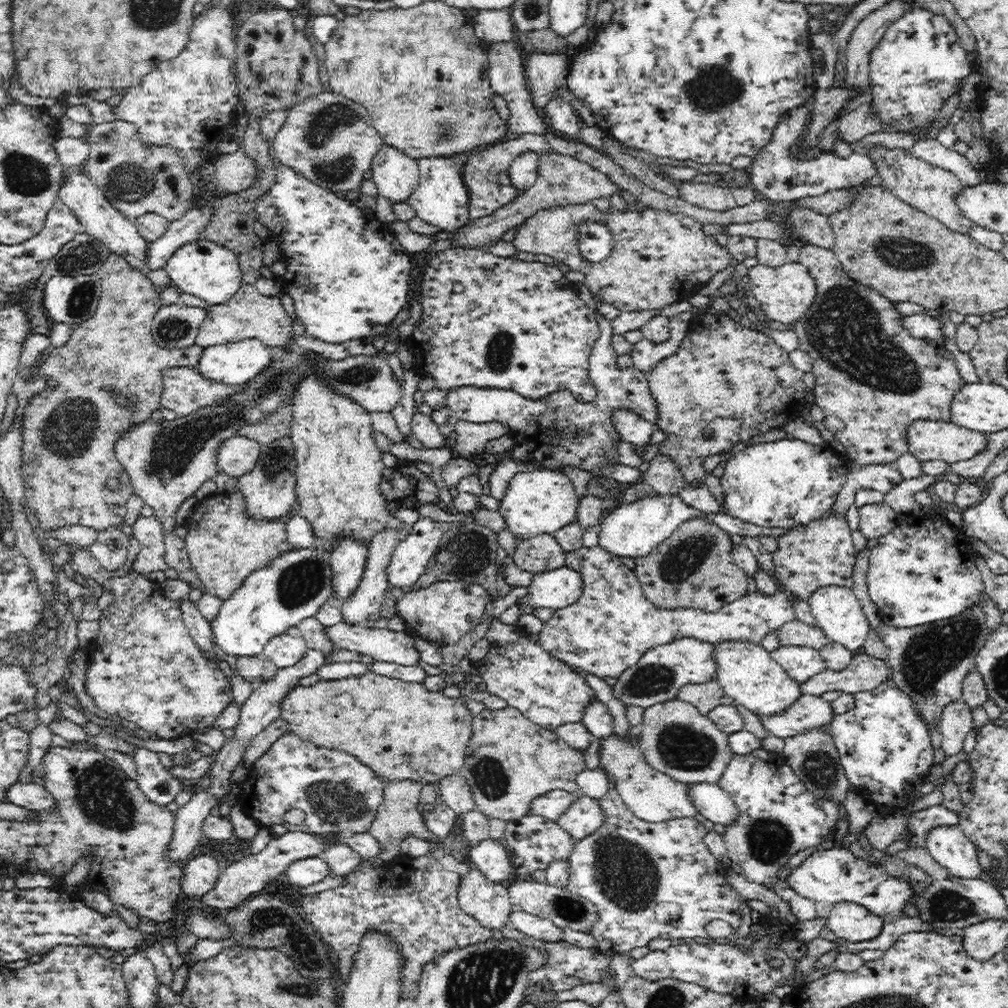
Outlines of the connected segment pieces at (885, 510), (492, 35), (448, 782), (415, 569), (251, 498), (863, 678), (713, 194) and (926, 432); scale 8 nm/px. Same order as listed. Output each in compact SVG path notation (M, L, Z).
M885 502L859 508L857 529L866 540L879 539L894 528L897 515Z
M484 10L474 18L476 36L488 46L514 42L514 28L507 10Z
M458 774L443 777L438 782L440 790L439 801L442 801L448 808L457 815L464 814L475 808L471 791L468 784Z
M419 516L409 534L398 543L388 565L389 584L398 588L412 587L431 560L445 532L452 524Z
M290 435L280 436L262 448L263 453L258 456L256 466L249 473L239 477L237 486L244 492L247 507L252 514L260 517L285 517L286 512L291 510L296 500L296 495L294 495L294 442Z
M856 653L851 664L843 670L826 667L822 672L798 683L802 695L822 697L826 692L856 693L863 689L874 689L891 677L891 667L884 660Z
M685 182L677 184L677 189L681 200L698 208L720 213L737 208L736 200L727 188L720 188L709 183Z
M926 418L912 420L906 428L907 453L912 454L918 460L942 459L946 462L966 460L977 454L979 449L985 446L984 434L971 431L952 424L948 421L928 420Z

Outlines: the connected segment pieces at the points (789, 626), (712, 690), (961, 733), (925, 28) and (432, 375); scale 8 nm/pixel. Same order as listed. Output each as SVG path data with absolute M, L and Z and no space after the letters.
M793 618L785 622L779 629L780 645L797 645L820 649L829 642L825 632L814 624L806 624L801 620Z
M715 679L702 683L684 684L677 693L678 699L693 704L704 715L719 706L720 699L724 696L723 689Z
M963 698L948 700L942 708L940 725L943 734L941 746L946 755L962 750L964 738L973 730L972 707Z
M912 4L886 28L880 42L872 49L869 71L874 95L870 103L875 110L880 110L884 122L895 122L896 128L890 129L920 127L924 130L954 92L960 78L968 76L973 69L974 65L966 58L966 50L960 46L958 35L946 16Z
M456 247L448 250L440 250L433 254L424 270L421 284L422 316L416 322L414 330L406 338L410 354L412 354L412 369L420 378L430 378L434 387L440 392L453 391L460 387L497 388L514 390L522 396L540 398L550 392L564 390L568 391L578 402L588 403L596 396L595 384L589 378L588 356L594 343L600 338L598 314L594 309L588 307L576 291L574 284L570 283L564 276L561 267L548 265L540 261L526 262L515 256L496 256L485 248Z

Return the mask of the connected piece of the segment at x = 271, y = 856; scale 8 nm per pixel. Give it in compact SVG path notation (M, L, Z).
M301 829L287 831L283 835L272 838L266 847L257 854L249 854L247 857L236 861L233 865L221 868L214 888L204 892L204 894L200 894L196 899L200 900L204 906L208 906L211 910L219 912L236 908L246 899L260 894L267 884L271 883L282 872L286 872L294 862L310 857L318 857L332 845L342 844L346 834L351 835L349 832L316 834L314 832L304 832Z

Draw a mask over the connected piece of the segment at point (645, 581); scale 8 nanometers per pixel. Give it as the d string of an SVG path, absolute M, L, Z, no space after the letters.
M703 513L694 514L678 524L650 554L636 558L634 571L646 598L654 604L716 612L748 594L748 577L733 562L733 546L729 534L711 518Z

